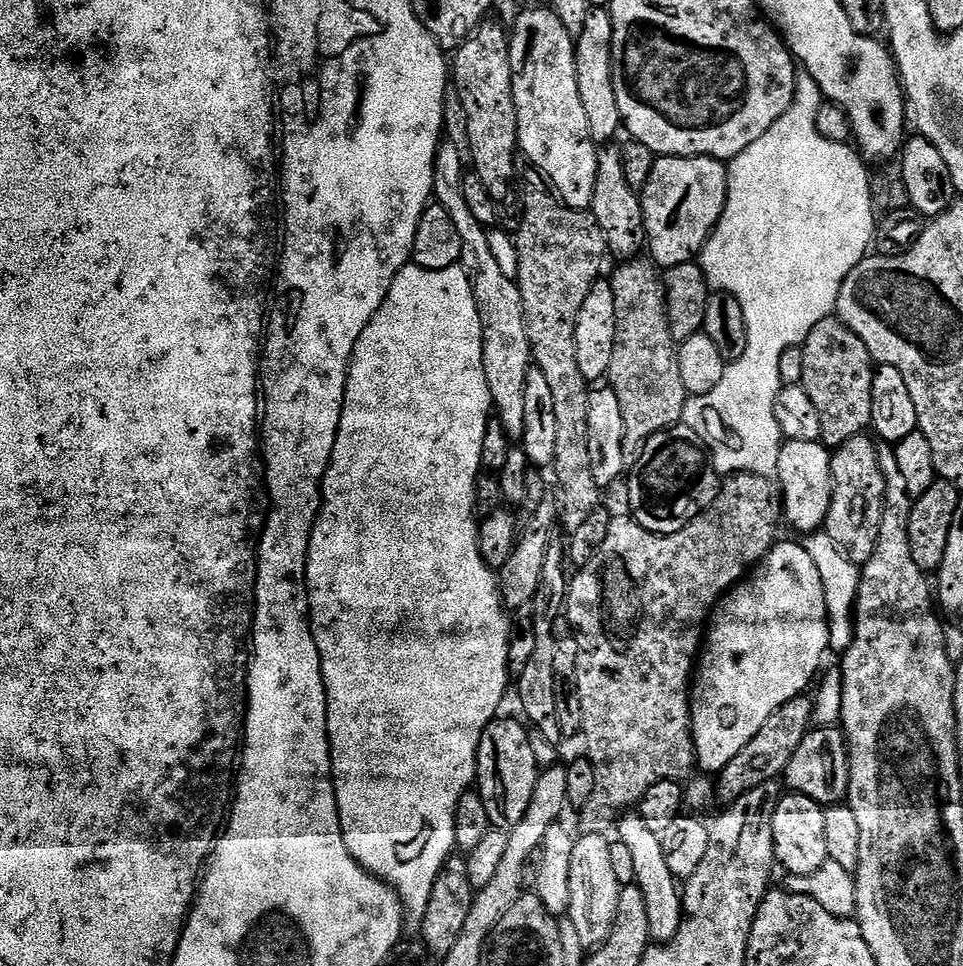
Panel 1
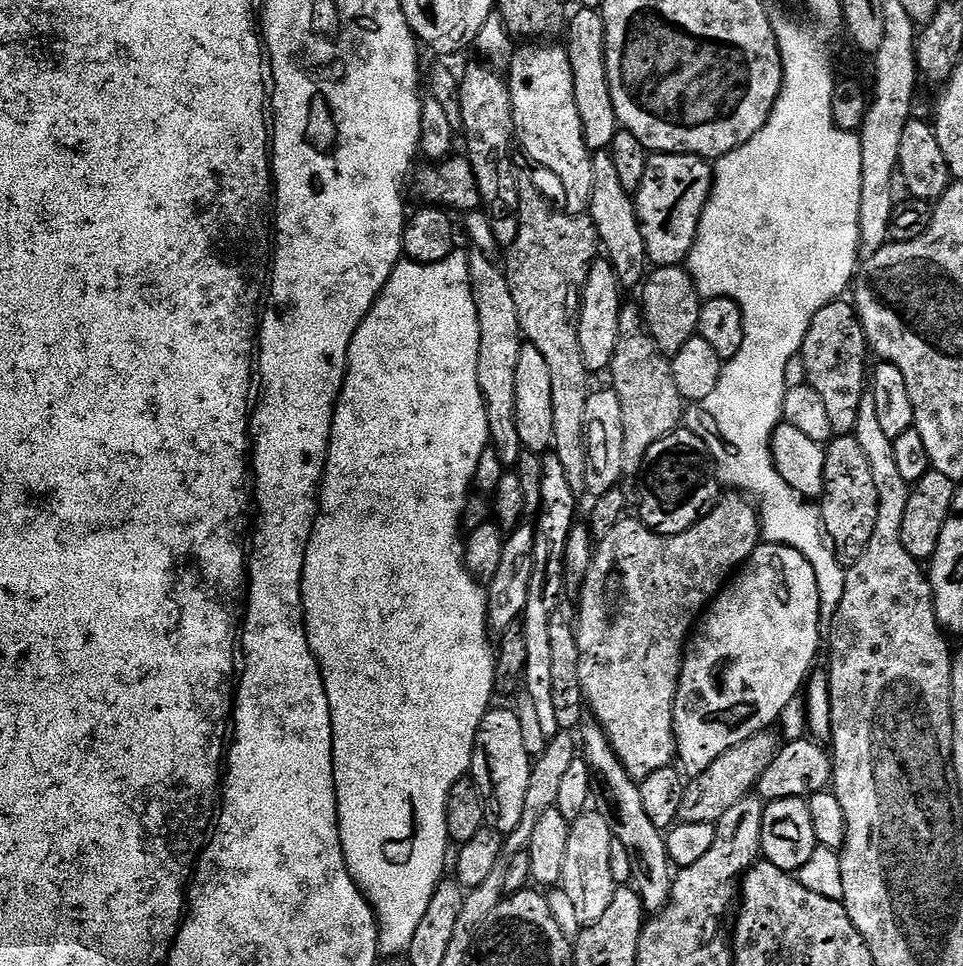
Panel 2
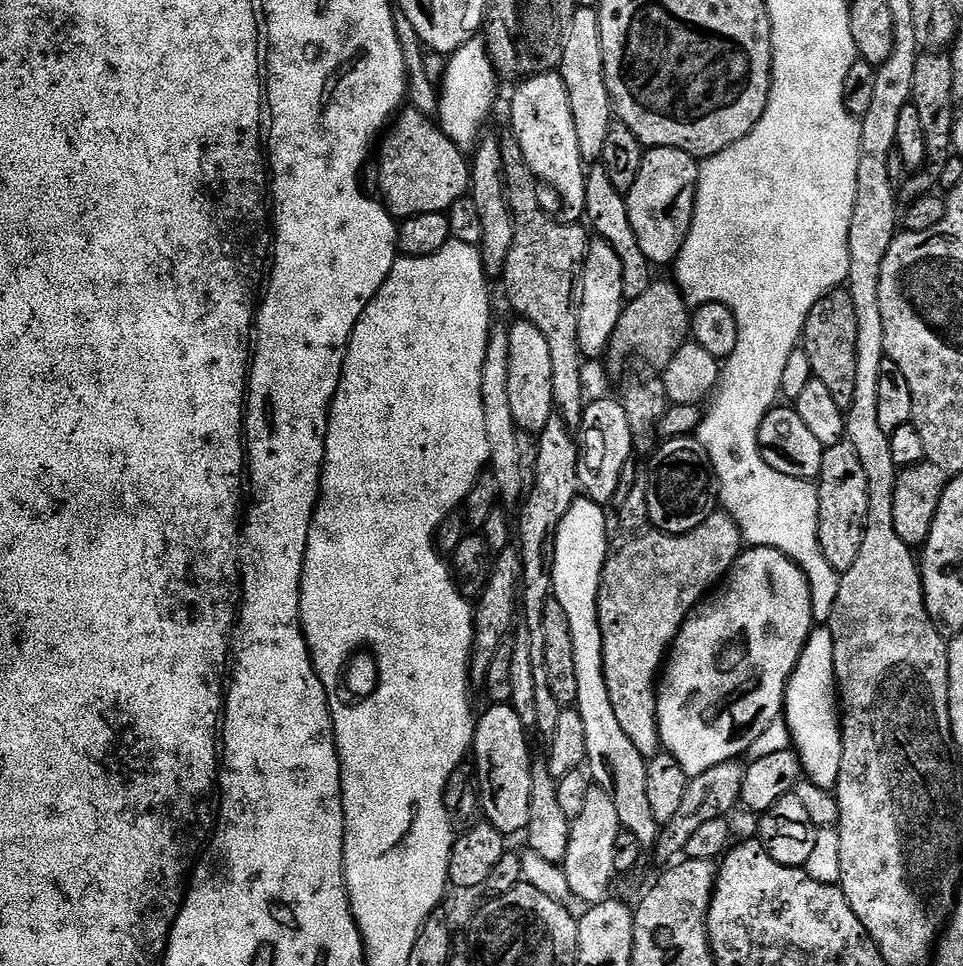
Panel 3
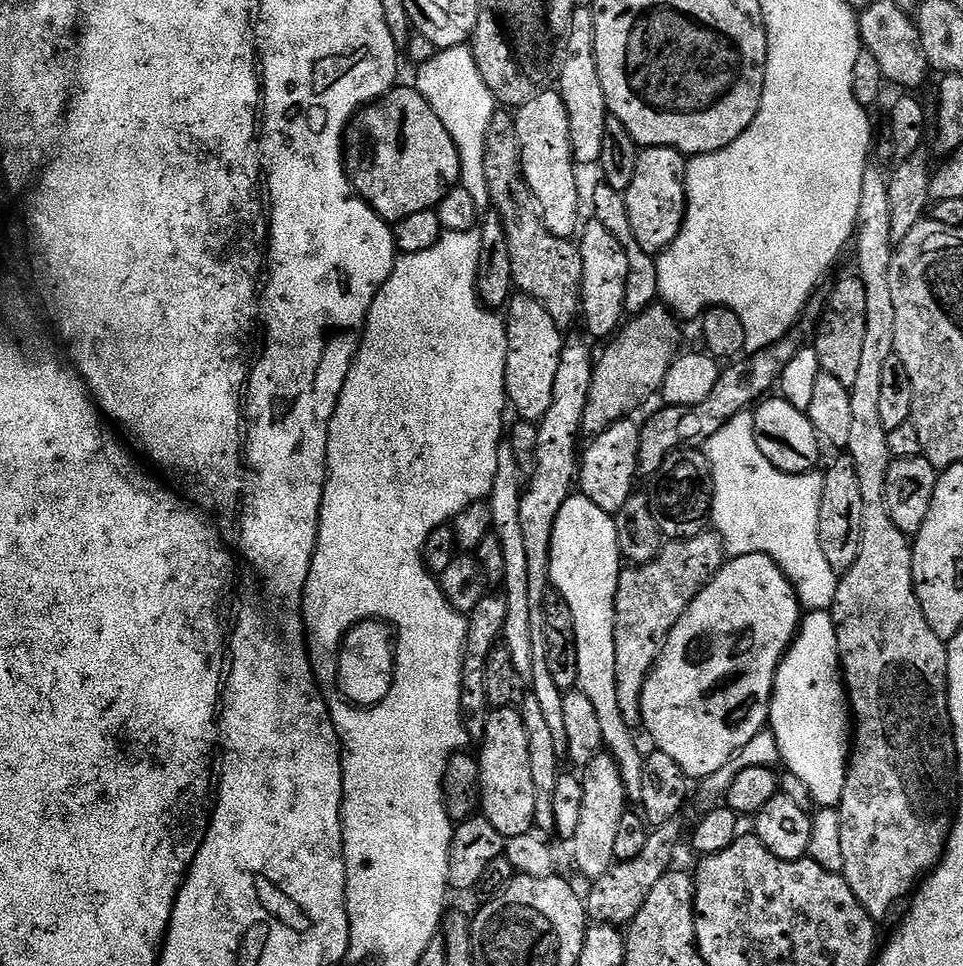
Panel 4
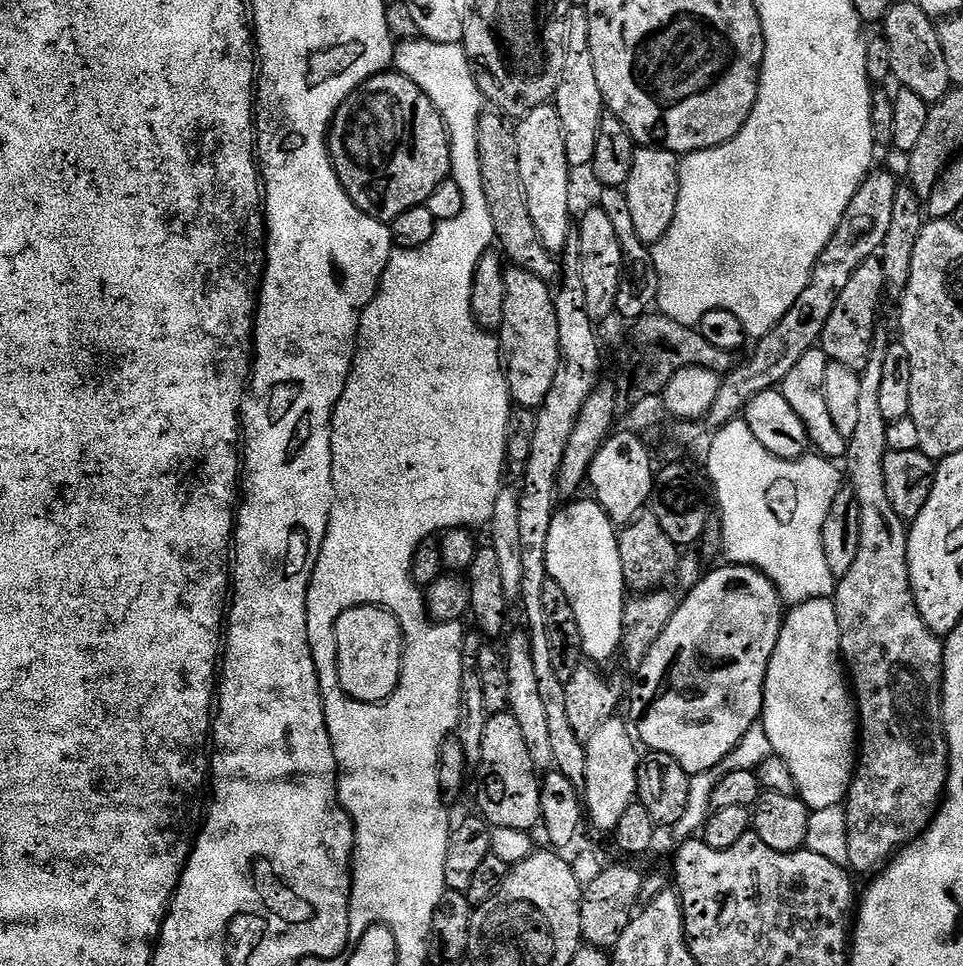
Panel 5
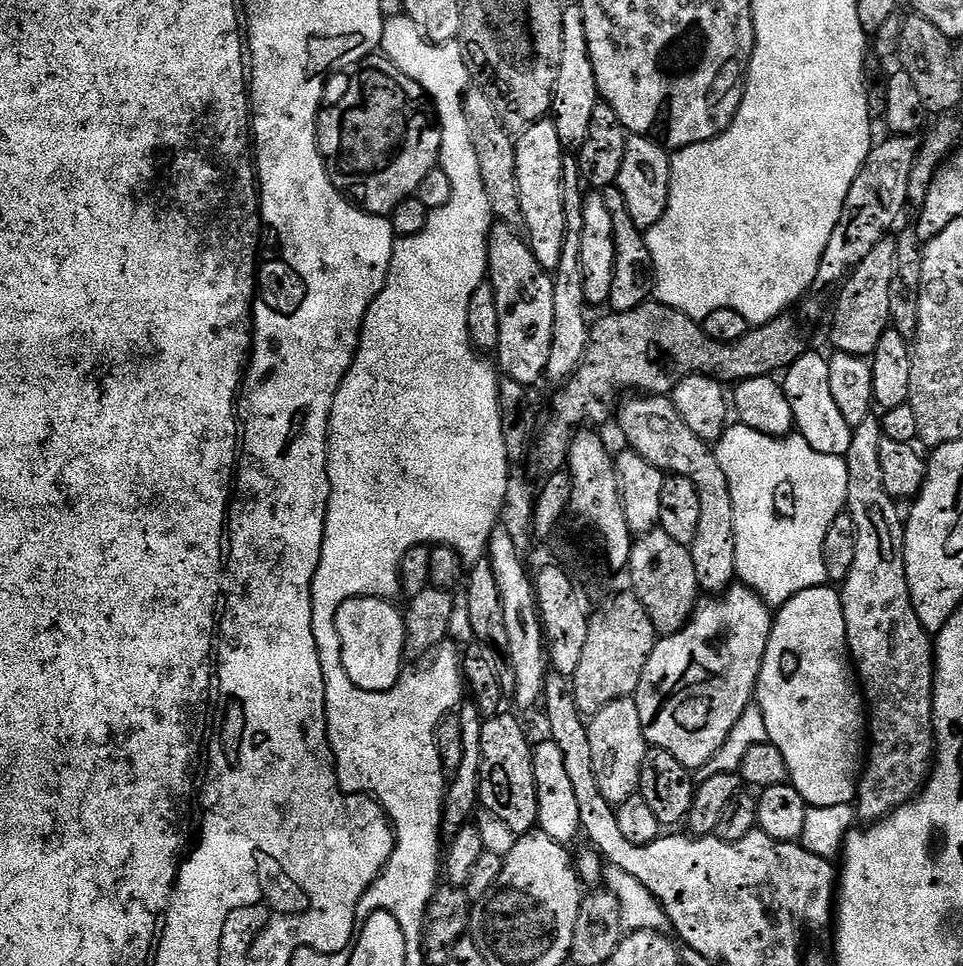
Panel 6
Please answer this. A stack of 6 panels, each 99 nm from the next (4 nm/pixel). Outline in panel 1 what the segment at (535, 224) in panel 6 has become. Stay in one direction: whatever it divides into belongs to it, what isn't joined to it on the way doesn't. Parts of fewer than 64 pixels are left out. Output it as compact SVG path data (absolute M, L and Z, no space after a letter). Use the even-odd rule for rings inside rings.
M525 7L511 25L508 49L518 118L516 143L523 159L525 156L553 184L560 203L568 208L591 209L598 145L590 134L586 110L578 94L574 37L551 7Z

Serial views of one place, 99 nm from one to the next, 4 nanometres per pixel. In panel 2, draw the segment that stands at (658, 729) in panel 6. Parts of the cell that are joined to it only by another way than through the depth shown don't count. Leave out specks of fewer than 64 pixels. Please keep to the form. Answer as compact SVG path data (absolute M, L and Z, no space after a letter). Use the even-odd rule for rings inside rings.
M762 542L754 550L754 554L745 564L731 577L730 583L721 588L716 599L704 609L704 615L700 617L693 633L688 637L684 649L684 662L680 665L680 681L674 698L674 734L676 735L676 754L678 764L689 777L702 774L718 754L726 754L730 746L738 746L738 742L746 742L754 734L771 729L779 721L780 715L786 709L786 704L795 696L801 695L810 673L813 671L812 663L820 652L820 594L818 592L818 578L814 578L814 566L798 554L790 546L781 544L770 544Z

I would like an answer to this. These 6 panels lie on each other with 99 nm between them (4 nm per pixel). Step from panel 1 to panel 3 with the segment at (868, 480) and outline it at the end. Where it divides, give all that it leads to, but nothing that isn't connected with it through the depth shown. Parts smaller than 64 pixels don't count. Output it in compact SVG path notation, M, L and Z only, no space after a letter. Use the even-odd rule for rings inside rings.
M835 444L824 450L818 477L818 502L818 542L822 546L822 554L826 554L826 562L830 562L830 566L842 574L854 566L854 561L862 550L870 506L866 469L862 467L858 450L854 450L852 444Z

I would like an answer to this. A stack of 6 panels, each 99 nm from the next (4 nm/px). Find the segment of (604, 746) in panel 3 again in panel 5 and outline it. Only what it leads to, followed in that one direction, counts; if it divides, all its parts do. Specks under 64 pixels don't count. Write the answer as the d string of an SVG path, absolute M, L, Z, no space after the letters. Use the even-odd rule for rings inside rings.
M577 498L563 506L557 507L554 518L550 522L550 535L546 537L546 570L549 580L558 582L562 590L566 590L566 598L570 598L570 610L574 610L574 618L578 622L580 650L588 656L593 665L604 666L621 651L624 643L624 606L626 603L626 585L622 574L622 554L617 525L602 510L595 499Z

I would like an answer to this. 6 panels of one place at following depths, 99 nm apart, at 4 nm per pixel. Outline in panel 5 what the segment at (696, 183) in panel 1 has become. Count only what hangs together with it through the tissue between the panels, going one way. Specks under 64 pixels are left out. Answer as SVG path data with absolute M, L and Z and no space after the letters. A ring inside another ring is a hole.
M637 147L634 162L630 166L630 178L623 189L626 202L630 202L634 231L644 244L657 244L666 234L666 230L670 230L670 222L674 222L674 210L678 206L680 189L680 162L681 157L677 153L667 152L664 148Z

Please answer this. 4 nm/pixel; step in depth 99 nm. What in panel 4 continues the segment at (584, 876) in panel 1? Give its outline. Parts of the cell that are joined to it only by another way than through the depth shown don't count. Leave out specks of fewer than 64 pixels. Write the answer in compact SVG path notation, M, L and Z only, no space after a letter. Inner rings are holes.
M607 754L593 758L583 769L582 810L578 822L578 834L570 841L572 856L576 859L576 868L589 881L597 880L606 870L610 870L616 855L614 841L618 831L618 822L622 822L622 814L629 807L628 791L624 789L620 768L616 759Z

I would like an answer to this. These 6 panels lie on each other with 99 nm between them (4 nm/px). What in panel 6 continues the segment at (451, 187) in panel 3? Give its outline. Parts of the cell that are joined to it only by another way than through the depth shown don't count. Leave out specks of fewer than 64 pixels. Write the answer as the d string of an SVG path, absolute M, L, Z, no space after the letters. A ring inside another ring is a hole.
M376 54L363 61L360 70L341 94L340 101L329 108L327 105L316 119L316 144L320 147L320 157L324 160L333 186L369 216L388 218L398 205L415 197L430 170L438 167L442 146L440 126L432 101L422 86L418 86L414 78L406 78L406 74L402 74L394 62Z

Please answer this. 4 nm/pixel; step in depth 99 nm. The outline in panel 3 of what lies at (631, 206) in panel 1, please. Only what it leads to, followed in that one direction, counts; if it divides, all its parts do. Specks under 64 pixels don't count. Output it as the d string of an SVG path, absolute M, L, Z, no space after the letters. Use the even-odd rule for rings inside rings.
M593 163L587 169L584 215L591 231L599 239L605 240L610 246L614 246L614 254L618 254L618 259L622 262L622 294L625 301L638 298L644 291L650 290L654 279L653 265L648 263L646 254L642 254L642 249L638 247L634 226L630 226L630 214L628 213L628 201L625 193L614 190L614 182L610 182L610 174L606 174L603 163Z

